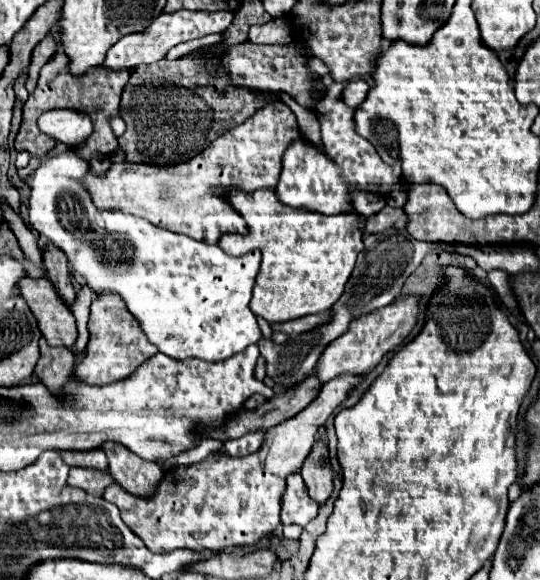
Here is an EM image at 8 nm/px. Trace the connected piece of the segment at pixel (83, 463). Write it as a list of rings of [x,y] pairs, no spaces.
[[[87,451],[87,453],[61,453],[69,467],[91,467],[107,471],[107,457],[103,451]]]

